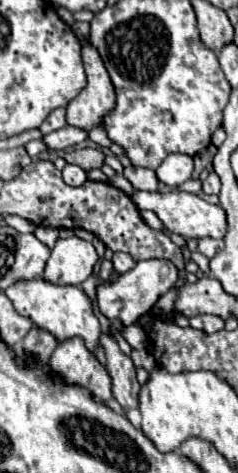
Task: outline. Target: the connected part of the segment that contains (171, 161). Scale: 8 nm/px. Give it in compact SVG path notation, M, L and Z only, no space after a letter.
M167 155L167 159L155 169L159 183L177 187L193 173L193 159L189 155Z

